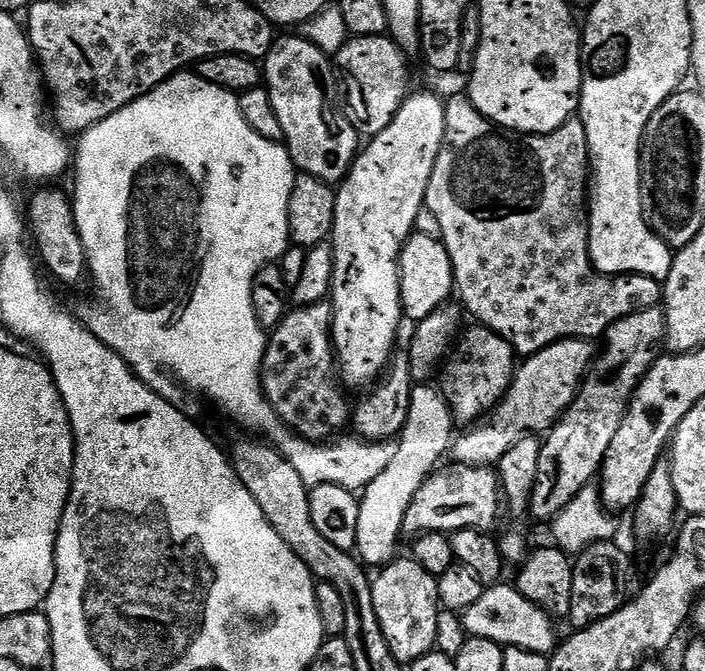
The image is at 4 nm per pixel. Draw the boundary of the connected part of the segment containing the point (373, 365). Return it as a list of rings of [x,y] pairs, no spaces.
[[[420,92],[409,95],[404,101],[404,105],[398,110],[398,114],[394,114],[394,122],[390,122],[390,126],[386,126],[386,130],[382,130],[377,136],[371,137],[367,141],[368,144],[359,149],[352,169],[349,170],[347,176],[344,177],[339,185],[336,193],[336,213],[334,214],[334,226],[330,243],[332,245],[332,253],[334,254],[334,278],[332,279],[332,291],[330,293],[330,303],[332,306],[332,347],[338,361],[338,375],[349,389],[361,388],[367,389],[383,373],[388,367],[394,349],[397,347],[396,335],[400,332],[400,324],[404,320],[404,311],[402,310],[402,302],[400,301],[400,252],[404,249],[404,244],[412,235],[417,227],[416,219],[419,218],[420,212],[425,211],[424,195],[428,189],[428,183],[432,177],[434,170],[434,162],[438,158],[438,150],[442,146],[442,138],[446,134],[446,110],[444,109],[445,101],[439,100],[432,92]]]

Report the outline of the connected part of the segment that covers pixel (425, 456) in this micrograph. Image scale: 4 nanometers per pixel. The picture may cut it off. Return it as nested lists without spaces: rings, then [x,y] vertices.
[[[428,382],[417,383],[410,394],[410,414],[406,418],[406,426],[400,431],[396,453],[390,466],[386,466],[386,470],[382,470],[382,474],[378,474],[378,478],[374,478],[374,482],[367,484],[358,496],[360,502],[358,506],[358,538],[354,552],[361,564],[372,570],[379,570],[397,559],[396,543],[402,540],[406,510],[410,510],[410,502],[414,502],[414,494],[418,494],[418,490],[427,482],[428,477],[441,467],[440,459],[449,455],[454,439],[452,428],[454,429],[452,411],[439,387]]]

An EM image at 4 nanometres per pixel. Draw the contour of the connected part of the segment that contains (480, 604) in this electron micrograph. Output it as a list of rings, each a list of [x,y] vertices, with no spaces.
[[[501,582],[485,587],[482,598],[462,613],[464,631],[469,637],[493,640],[504,648],[521,648],[527,652],[551,654],[558,643],[553,617],[534,602],[530,602],[511,583]]]

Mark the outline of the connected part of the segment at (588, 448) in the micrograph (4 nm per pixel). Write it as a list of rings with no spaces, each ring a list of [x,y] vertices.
[[[663,307],[647,308],[641,312],[630,314],[626,318],[618,318],[609,326],[602,340],[604,349],[599,349],[594,363],[584,381],[572,400],[571,406],[564,411],[555,428],[547,433],[546,439],[540,445],[540,473],[536,479],[536,485],[532,487],[530,501],[531,515],[538,519],[551,522],[556,515],[575,498],[582,489],[593,483],[594,477],[604,466],[604,459],[614,442],[614,434],[622,426],[622,418],[628,412],[628,403],[636,392],[636,387],[642,382],[642,378],[654,366],[654,362],[662,354],[666,344],[666,318]]]

